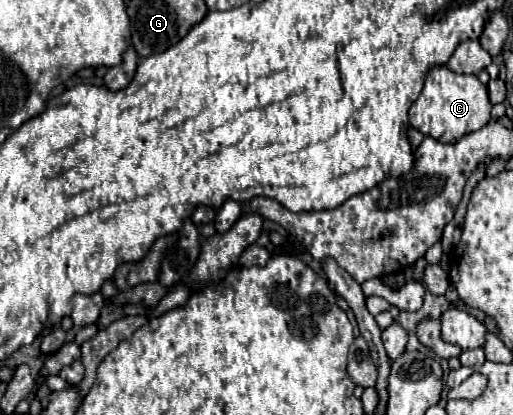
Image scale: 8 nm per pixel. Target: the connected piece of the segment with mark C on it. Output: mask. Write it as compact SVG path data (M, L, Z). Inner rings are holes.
M445 64L431 66L425 74L423 92L409 110L411 126L421 130L425 136L433 136L441 142L455 142L461 134L469 130L479 130L491 118L491 102L487 96L487 86L479 82L475 74L457 74Z

